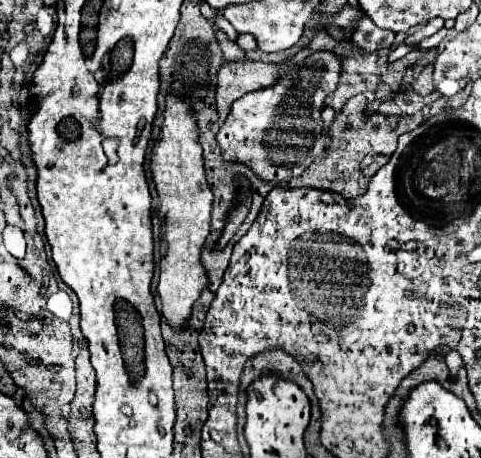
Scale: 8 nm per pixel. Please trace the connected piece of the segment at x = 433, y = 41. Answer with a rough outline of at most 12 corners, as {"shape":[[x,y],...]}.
{"shape":[[441,28],[436,34],[423,39],[418,49],[437,47],[447,35],[447,29]]}

